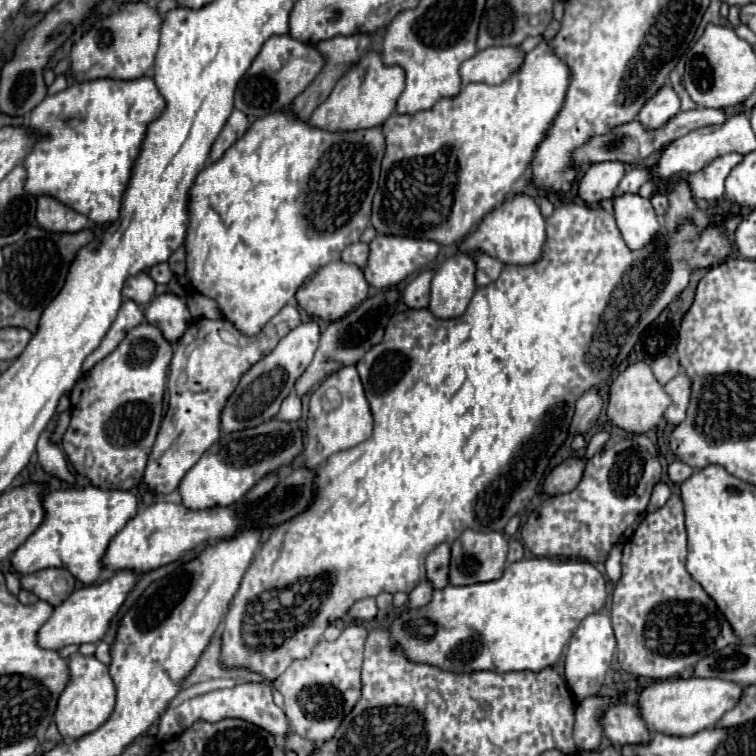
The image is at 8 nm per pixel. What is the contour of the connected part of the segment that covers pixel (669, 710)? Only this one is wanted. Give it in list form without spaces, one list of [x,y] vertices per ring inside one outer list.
[[[673,678],[661,680],[645,688],[637,700],[639,710],[643,712],[643,720],[647,726],[663,734],[673,736],[691,736],[705,728],[713,728],[725,712],[733,710],[733,706],[743,698],[743,686],[731,680],[719,678]]]

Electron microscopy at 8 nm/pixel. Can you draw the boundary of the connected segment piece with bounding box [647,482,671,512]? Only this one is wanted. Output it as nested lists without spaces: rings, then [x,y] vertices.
[[[659,482],[655,488],[653,488],[653,494],[651,494],[651,500],[649,500],[649,506],[647,506],[647,512],[655,512],[657,508],[661,508],[665,502],[667,502],[667,498],[669,498],[669,488],[667,488],[667,484],[663,484],[663,482]]]

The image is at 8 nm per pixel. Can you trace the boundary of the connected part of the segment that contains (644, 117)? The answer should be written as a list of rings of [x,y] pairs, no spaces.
[[[663,86],[639,112],[637,120],[645,130],[663,128],[679,112],[679,96],[671,86]]]

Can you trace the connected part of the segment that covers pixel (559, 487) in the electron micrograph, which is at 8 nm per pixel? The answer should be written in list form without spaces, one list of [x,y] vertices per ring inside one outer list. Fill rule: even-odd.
[[[567,458],[557,468],[551,470],[551,474],[545,478],[543,490],[551,496],[567,494],[581,482],[583,472],[585,472],[585,462],[581,458]]]

